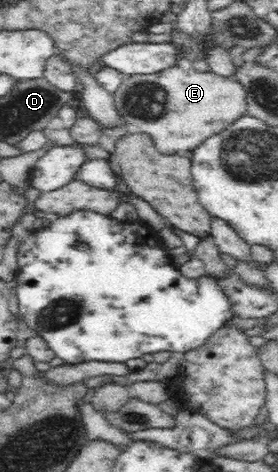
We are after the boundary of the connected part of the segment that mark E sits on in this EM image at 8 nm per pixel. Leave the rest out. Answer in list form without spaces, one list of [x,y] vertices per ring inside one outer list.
[[[174,67],[150,76],[126,77],[113,97],[123,120],[135,130],[150,134],[156,148],[166,155],[194,150],[204,140],[224,132],[238,118],[248,115],[246,90],[234,75],[221,76],[193,68]]]

